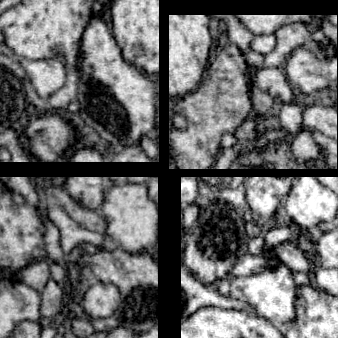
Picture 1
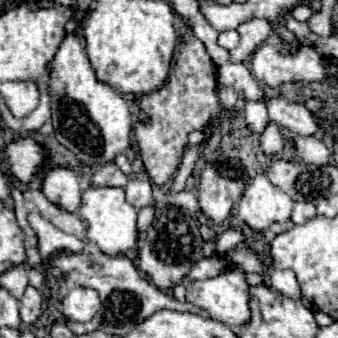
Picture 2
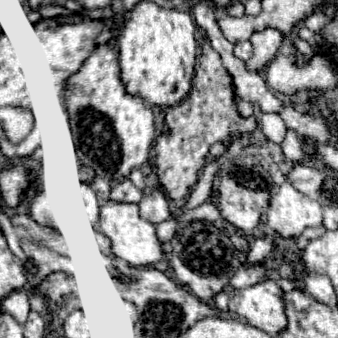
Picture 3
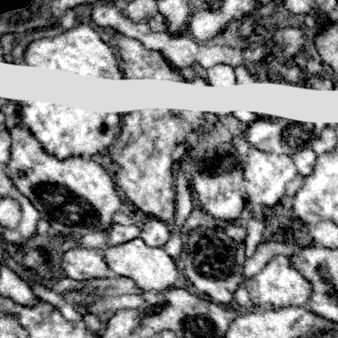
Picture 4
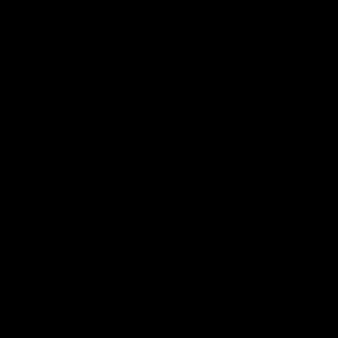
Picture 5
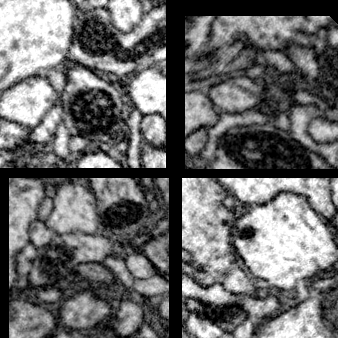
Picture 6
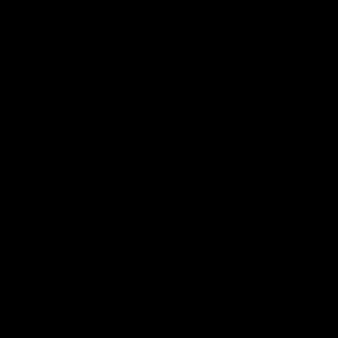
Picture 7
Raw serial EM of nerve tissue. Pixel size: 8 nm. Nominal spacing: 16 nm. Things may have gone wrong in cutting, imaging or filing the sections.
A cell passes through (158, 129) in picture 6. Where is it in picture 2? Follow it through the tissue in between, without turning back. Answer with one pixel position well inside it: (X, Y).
(139, 190)

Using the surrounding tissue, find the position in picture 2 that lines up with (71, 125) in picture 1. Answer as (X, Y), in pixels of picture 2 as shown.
(46, 146)

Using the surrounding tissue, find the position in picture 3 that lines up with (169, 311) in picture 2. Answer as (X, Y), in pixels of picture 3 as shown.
(213, 319)

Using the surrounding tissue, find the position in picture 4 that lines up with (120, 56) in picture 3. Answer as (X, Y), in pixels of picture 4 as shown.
(34, 133)

